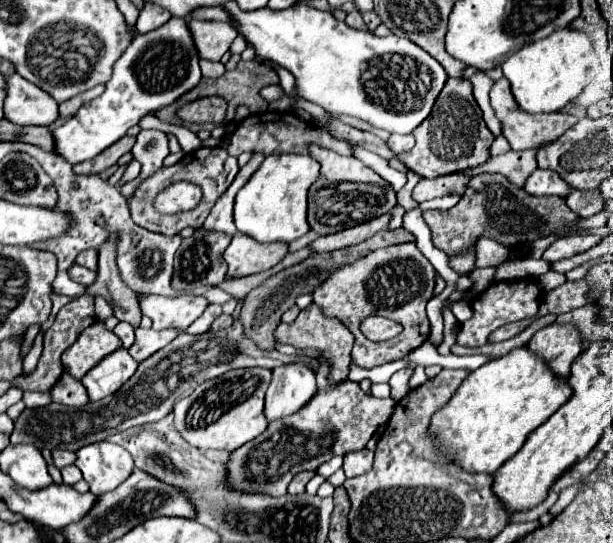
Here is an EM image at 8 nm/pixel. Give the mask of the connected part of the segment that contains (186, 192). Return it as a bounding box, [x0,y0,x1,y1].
[154,181,202,213]

